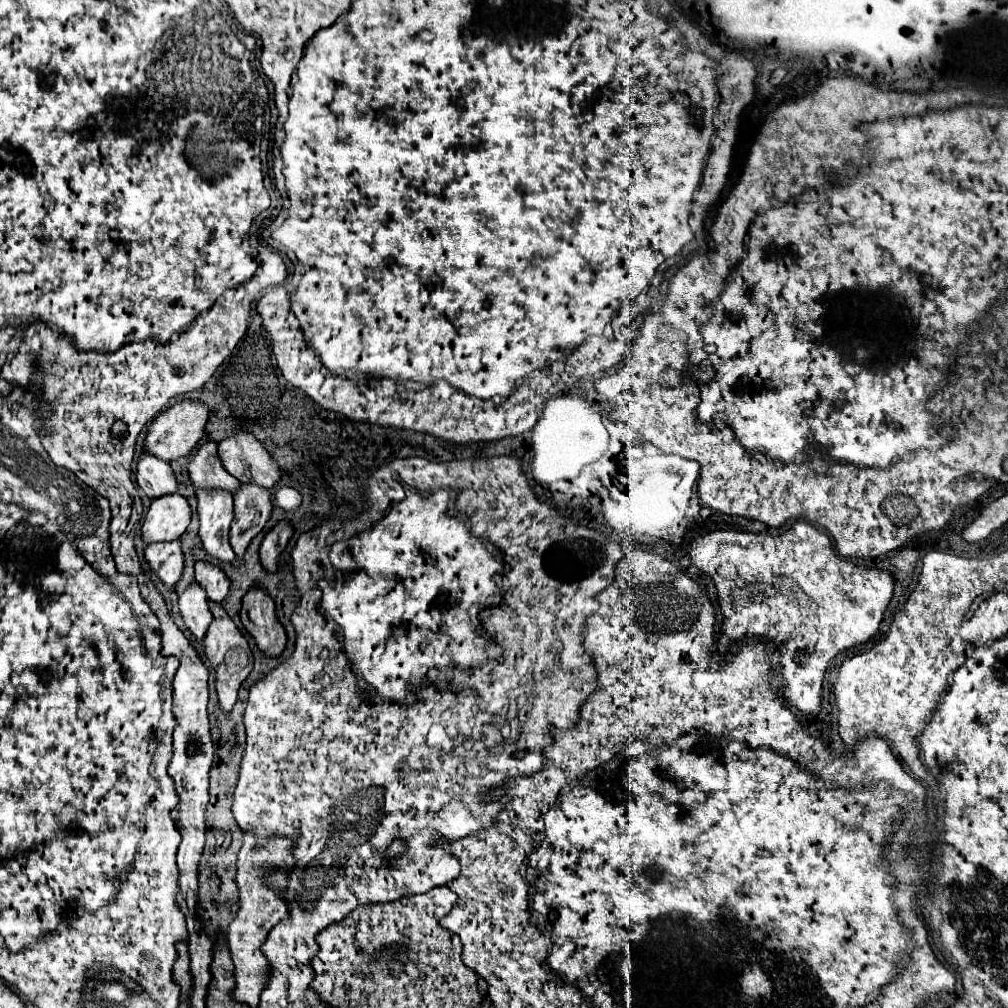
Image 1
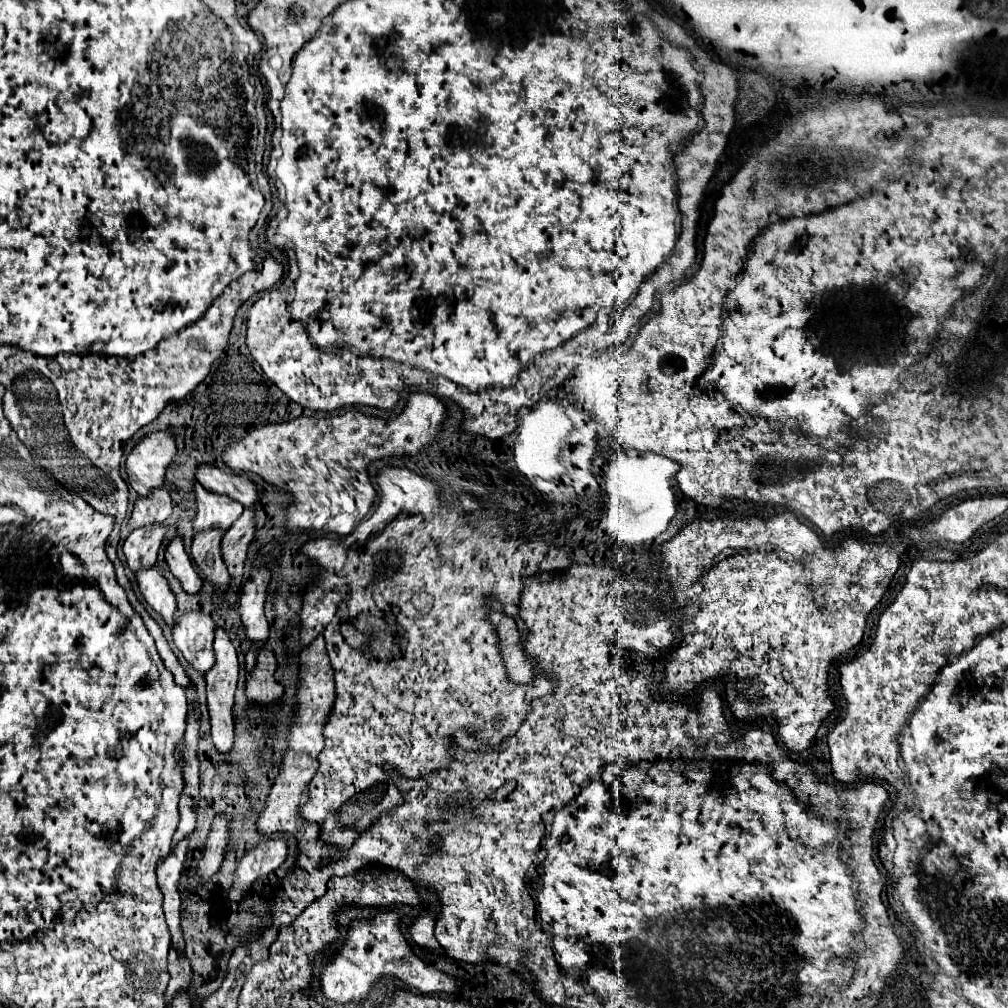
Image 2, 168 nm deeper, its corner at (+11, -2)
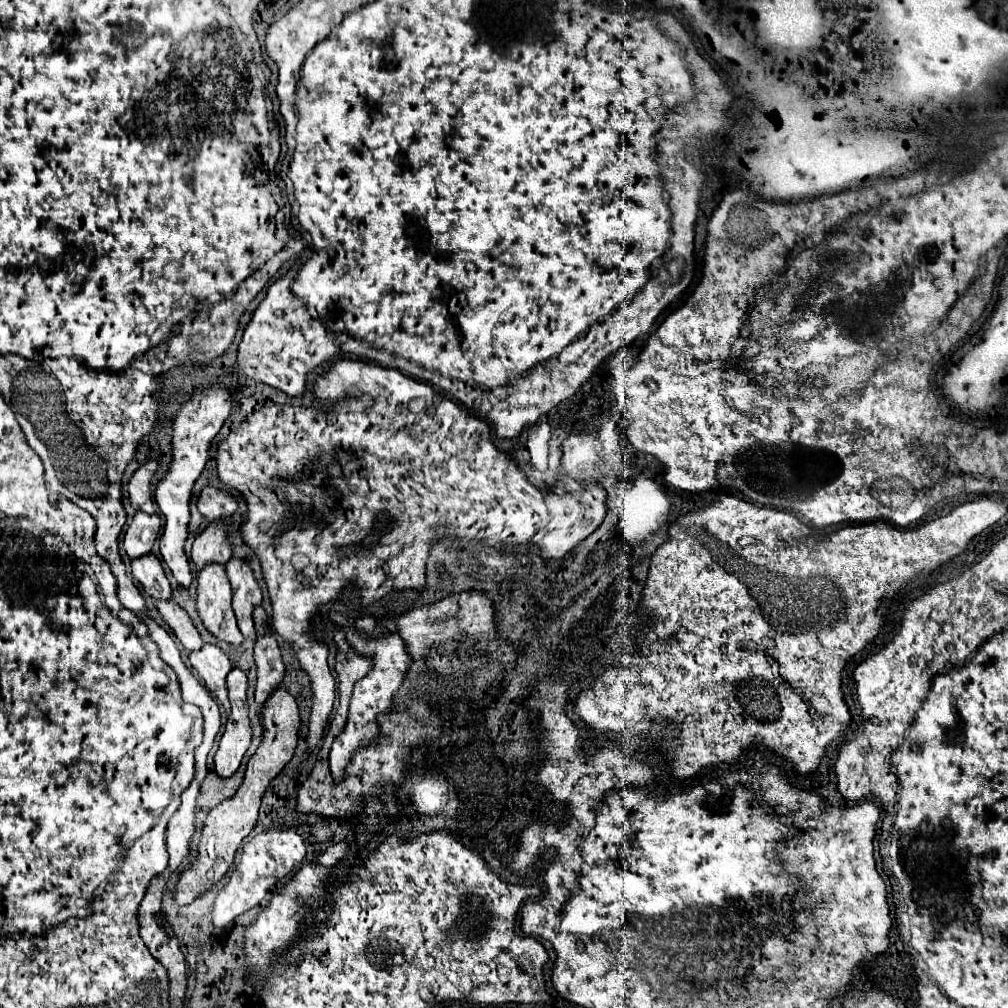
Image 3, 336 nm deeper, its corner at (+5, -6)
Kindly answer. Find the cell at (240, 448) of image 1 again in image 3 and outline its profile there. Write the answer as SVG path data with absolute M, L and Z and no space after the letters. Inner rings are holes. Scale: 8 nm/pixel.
M205 486L197 500L199 512L209 520L217 520L221 516L229 516L237 510L237 496L233 496L229 490L221 490L215 486Z

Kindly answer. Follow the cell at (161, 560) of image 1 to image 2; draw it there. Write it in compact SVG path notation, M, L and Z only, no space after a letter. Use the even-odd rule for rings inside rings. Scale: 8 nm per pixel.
M157 568L141 570L137 574L137 584L139 584L139 590L141 590L143 598L147 600L147 604L157 614L161 614L161 618L165 620L165 624L169 628L173 628L175 626L173 618L175 618L175 612L177 612L177 602L175 602L173 592L169 590L167 580L161 576L161 572Z

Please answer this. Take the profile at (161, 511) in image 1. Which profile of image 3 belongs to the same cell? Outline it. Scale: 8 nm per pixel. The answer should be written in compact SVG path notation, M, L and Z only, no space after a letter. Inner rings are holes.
M153 552L131 560L131 572L133 572L133 578L143 584L145 592L151 594L155 600L171 598L171 586L169 586L169 580L165 578L163 562Z

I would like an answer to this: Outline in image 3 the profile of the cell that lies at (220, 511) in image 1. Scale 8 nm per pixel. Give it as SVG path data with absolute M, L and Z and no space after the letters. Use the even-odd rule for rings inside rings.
M213 562L199 572L197 610L203 624L215 638L233 646L239 646L245 640L231 610L231 584L227 580L225 566Z

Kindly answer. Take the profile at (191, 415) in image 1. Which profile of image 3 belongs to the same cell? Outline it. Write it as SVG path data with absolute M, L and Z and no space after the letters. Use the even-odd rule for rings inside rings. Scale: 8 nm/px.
M151 460L147 464L143 464L129 480L129 500L133 502L135 508L151 514L155 512L155 500L153 500L153 492L151 492L151 480L155 476L159 468L159 462Z

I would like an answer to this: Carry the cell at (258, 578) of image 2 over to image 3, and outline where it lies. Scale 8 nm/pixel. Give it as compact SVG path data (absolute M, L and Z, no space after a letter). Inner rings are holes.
M263 624L257 628L257 640L253 648L253 658L257 664L257 684L255 684L255 700L261 706L267 700L267 694L281 682L285 668L281 662L281 650L277 640L261 640L271 636L271 626Z

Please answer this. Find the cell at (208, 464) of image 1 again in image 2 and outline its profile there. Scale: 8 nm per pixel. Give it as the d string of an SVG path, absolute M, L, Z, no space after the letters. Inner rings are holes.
M195 484L195 494L197 494L197 516L193 520L195 534L209 528L219 528L227 532L229 526L243 512L243 506L239 502L233 502L231 498L219 494L211 494L201 484Z

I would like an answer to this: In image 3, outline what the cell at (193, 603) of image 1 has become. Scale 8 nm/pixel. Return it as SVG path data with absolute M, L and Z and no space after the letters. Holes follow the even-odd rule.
M207 642L201 646L201 650L189 652L189 662L193 670L203 678L209 692L225 706L225 710L229 710L225 674L233 668L233 664L227 658L227 654L219 646Z

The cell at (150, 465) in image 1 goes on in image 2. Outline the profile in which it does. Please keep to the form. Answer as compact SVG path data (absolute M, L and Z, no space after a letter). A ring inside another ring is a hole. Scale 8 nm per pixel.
M157 488L149 498L137 498L129 520L129 528L137 530L141 526L165 522L169 514L171 514L169 492L165 488Z

